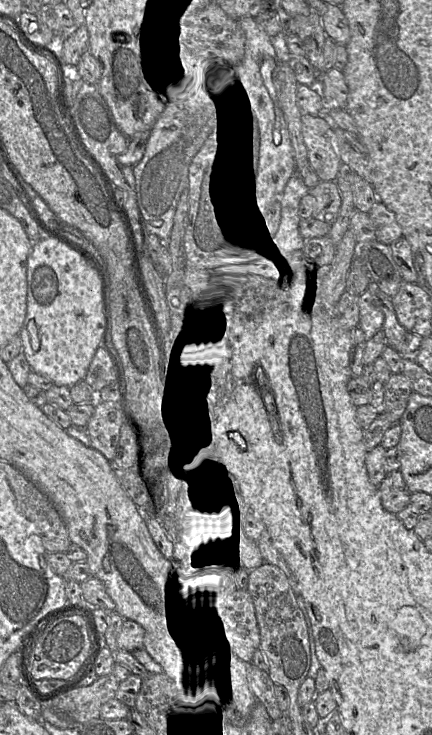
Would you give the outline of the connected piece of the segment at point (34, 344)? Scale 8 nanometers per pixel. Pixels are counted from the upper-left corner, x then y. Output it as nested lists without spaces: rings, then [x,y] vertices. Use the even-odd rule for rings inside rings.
[[[43,236],[39,241],[33,243],[32,250],[27,260],[26,278],[26,315],[23,326],[18,334],[21,339],[21,352],[24,354],[33,372],[48,378],[56,386],[70,387],[84,379],[97,348],[102,346],[101,341],[104,333],[105,316],[102,306],[101,283],[98,274],[76,251],[55,238]]]

